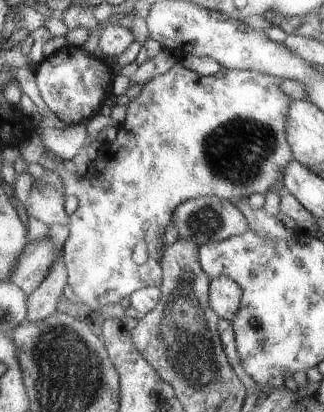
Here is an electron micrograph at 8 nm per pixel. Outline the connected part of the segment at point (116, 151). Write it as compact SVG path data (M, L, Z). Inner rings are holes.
M175 63L172 68L163 75L155 75L147 81L142 92L127 106L125 120L117 129L117 138L109 143L101 143L98 147L98 154L103 149L103 157L107 157L107 167L103 169L103 175L95 175L95 177L84 177L77 174L69 173L61 161L55 161L53 155L43 153L38 159L38 163L57 174L63 179L64 193L74 195L78 198L78 206L70 215L71 223L70 236L62 249L62 258L67 265L68 284L73 293L79 295L78 303L81 301L89 307L93 307L95 311L101 311L107 305L115 305L121 303L125 297L133 295L137 290L149 286L162 286L164 280L164 269L162 265L162 257L165 249L165 231L167 227L173 223L173 215L175 209L181 207L185 201L198 197L215 196L229 200L233 203L249 199L250 195L255 193L263 195L268 191L274 190L279 196L289 195L289 187L285 183L285 173L289 171L289 163L294 160L293 147L289 145L288 129L289 129L289 105L292 104L289 96L285 95L285 91L279 87L285 79L281 77L273 77L273 75L259 73L251 70L234 70L223 68L217 75L203 76L191 69L183 67L181 64Z

